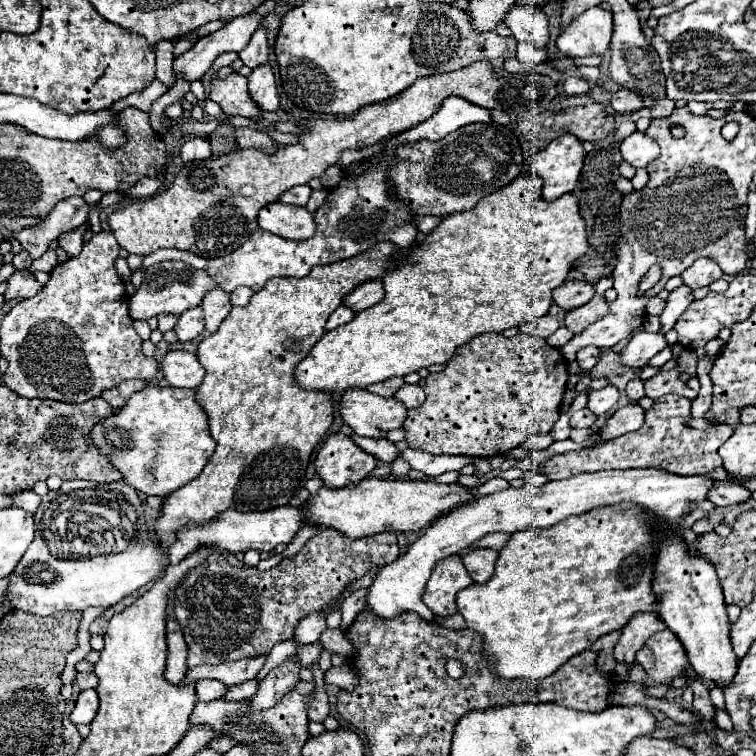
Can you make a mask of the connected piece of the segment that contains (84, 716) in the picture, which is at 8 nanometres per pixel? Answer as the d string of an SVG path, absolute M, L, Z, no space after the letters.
M94 688L82 690L76 700L76 706L70 714L70 720L74 724L90 724L90 720L96 716L96 712L98 712L98 692Z

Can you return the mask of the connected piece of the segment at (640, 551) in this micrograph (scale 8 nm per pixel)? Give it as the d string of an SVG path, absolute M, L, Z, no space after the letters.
M616 504L616 506L594 508L594 510L578 514L578 516L570 516L570 518L566 518L550 528L526 528L526 530L514 532L510 536L508 544L500 550L494 576L488 582L472 584L458 594L458 612L464 616L466 628L474 630L476 634L482 636L482 656L484 656L488 668L500 678L546 678L552 672L556 672L566 660L588 650L596 642L596 638L600 638L602 634L608 634L612 630L622 630L634 612L654 612L656 610L656 606L654 606L656 596L652 594L650 582L652 582L656 540L652 536L650 524L646 520L648 516L656 516L656 514L652 514L646 508L640 508L638 504Z

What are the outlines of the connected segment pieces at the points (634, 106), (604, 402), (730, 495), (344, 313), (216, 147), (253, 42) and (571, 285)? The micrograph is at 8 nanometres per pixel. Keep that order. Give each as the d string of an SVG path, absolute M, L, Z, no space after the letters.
M618 90L616 94L612 94L610 98L610 106L616 110L616 112L632 112L632 110L638 110L642 108L642 98L636 96L634 92L628 92L628 90Z
M606 386L602 390L592 390L588 394L588 408L592 412L608 412L616 406L618 402L618 388L616 386Z
M720 482L720 484L716 484L716 488L712 488L712 492L708 492L708 498L716 506L730 506L730 504L748 502L750 500L750 490L746 490L742 484Z
M340 304L340 306L330 314L330 318L328 318L328 322L326 322L326 330L334 330L334 328L350 322L352 318L354 318L354 310L348 308L348 306L344 306L344 304Z
M222 120L220 126L214 132L210 132L206 138L212 146L212 158L222 156L224 152L232 152L238 148L238 144L234 140L234 126L228 120Z
M258 28L252 34L248 46L242 52L238 52L238 58L248 68L256 68L256 66L268 62L268 30L266 28Z
M572 280L572 282L564 282L560 288L556 288L552 298L562 310L570 310L570 308L578 308L578 306L590 302L594 294L596 292L590 282Z

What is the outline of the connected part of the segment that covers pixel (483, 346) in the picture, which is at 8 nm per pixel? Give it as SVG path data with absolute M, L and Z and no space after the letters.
M480 334L474 336L470 342L466 342L462 348L458 348L456 356L452 360L446 362L446 368L438 374L430 374L426 378L424 390L426 390L426 400L422 406L408 410L408 418L404 422L404 430L406 430L406 442L412 450L420 450L420 452L428 452L428 454L462 454L462 456L472 456L472 458L492 458L492 456L500 456L510 452L512 448L518 448L528 436L538 436L538 434L548 434L550 428L554 426L554 422L560 416L560 402L562 396L566 392L566 382L568 382L568 360L564 360L564 356L560 354L560 350L552 348L544 338L534 338L534 336L526 336L526 334L516 334L514 338L504 338L502 334Z

